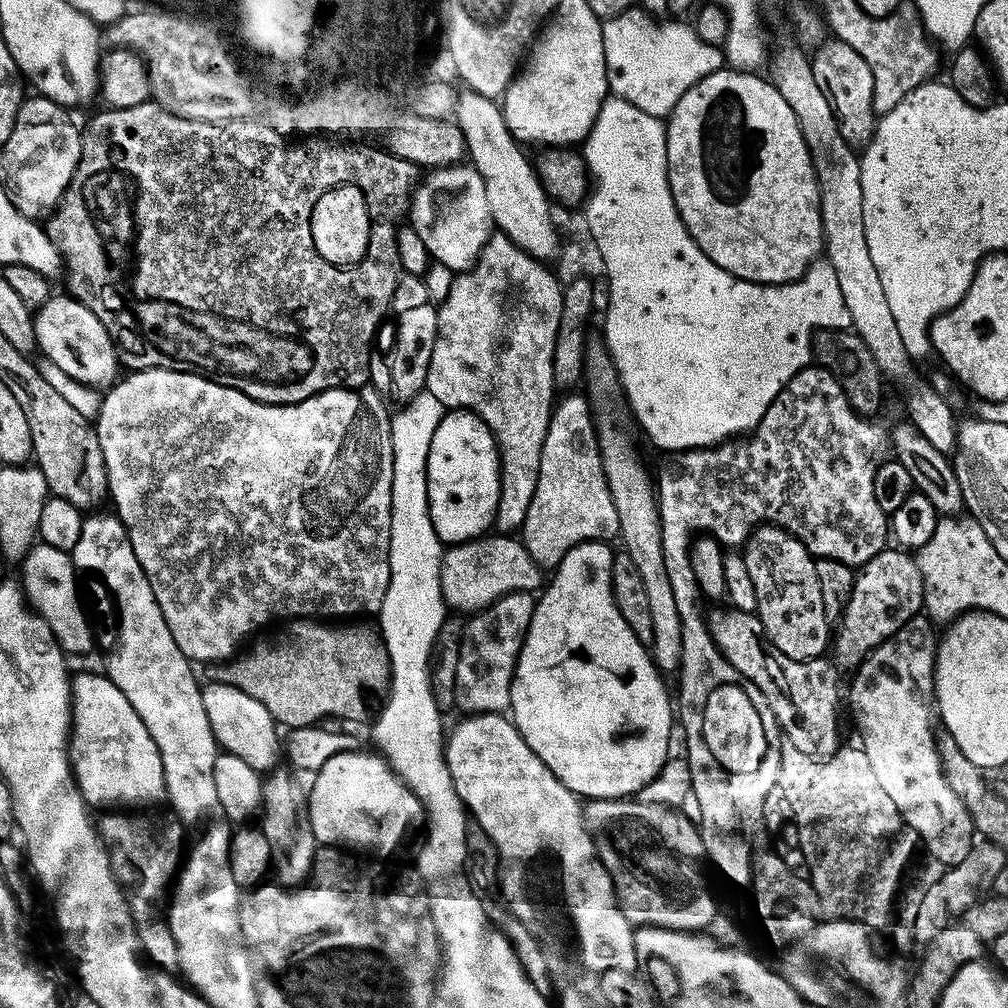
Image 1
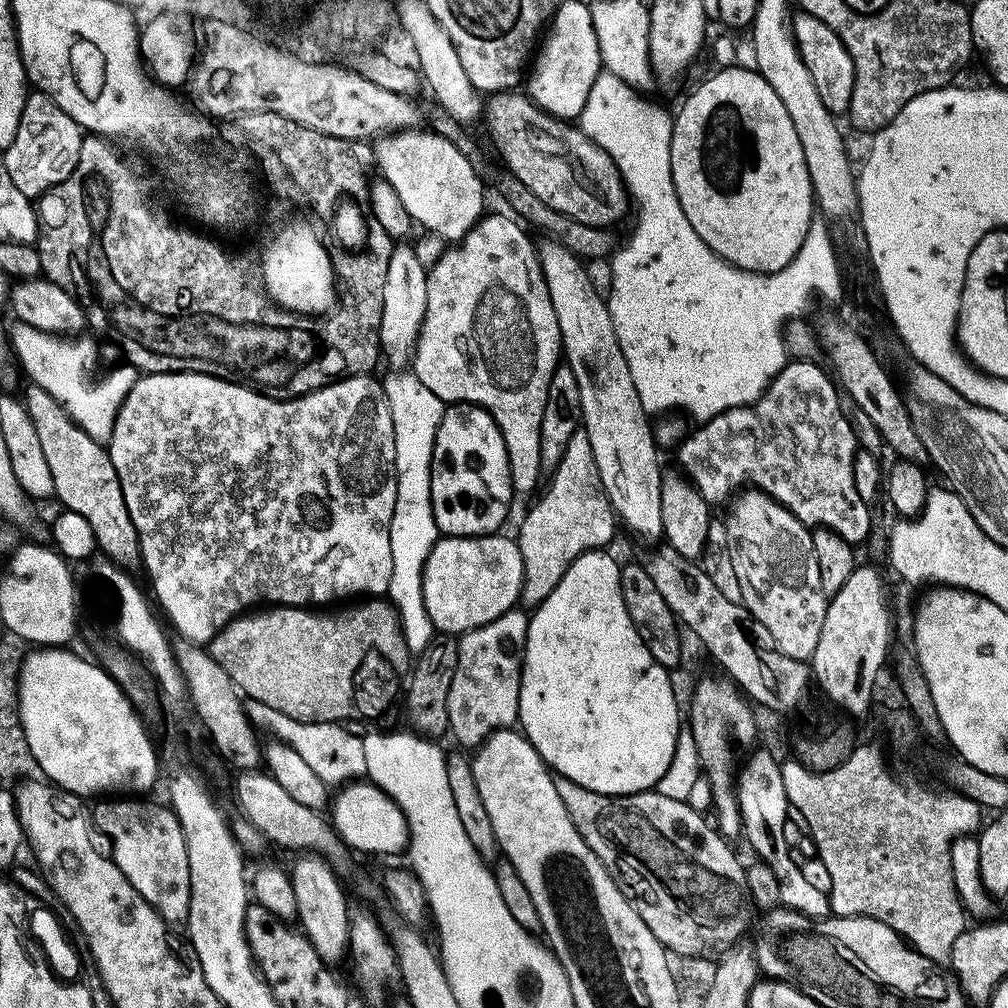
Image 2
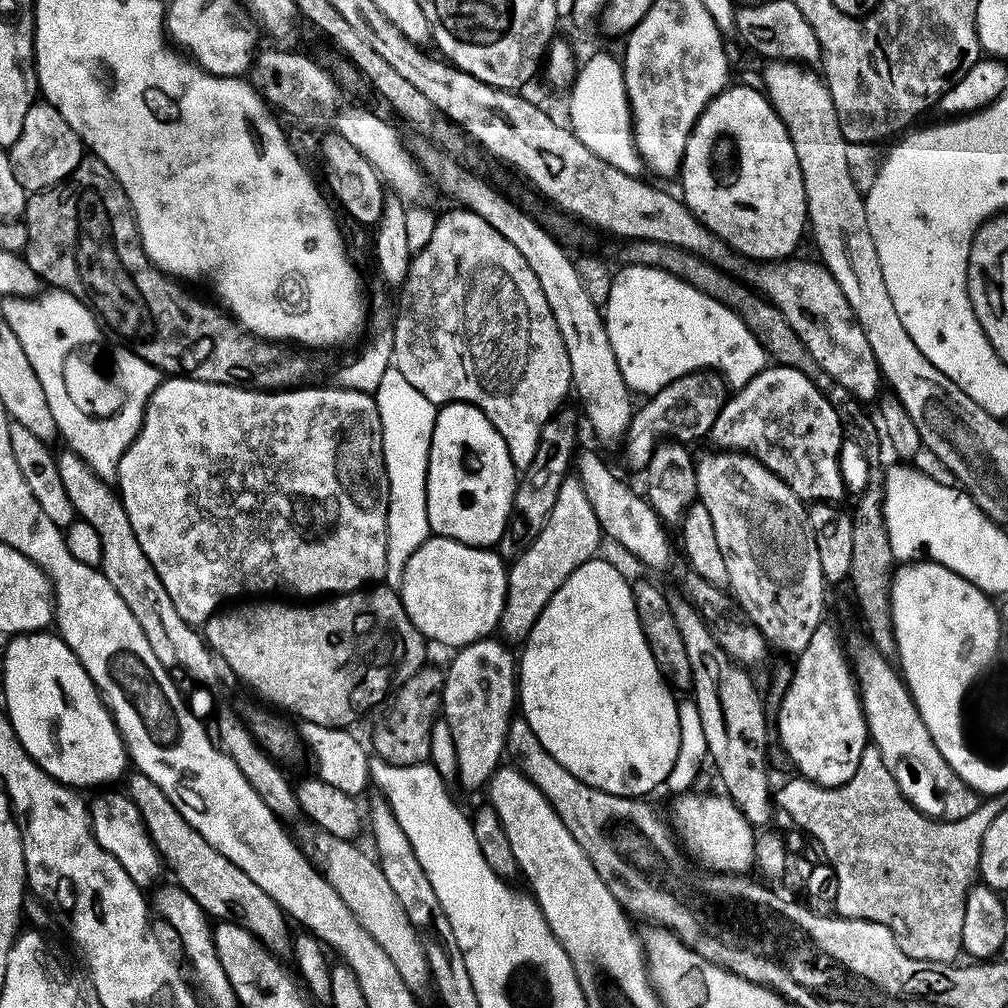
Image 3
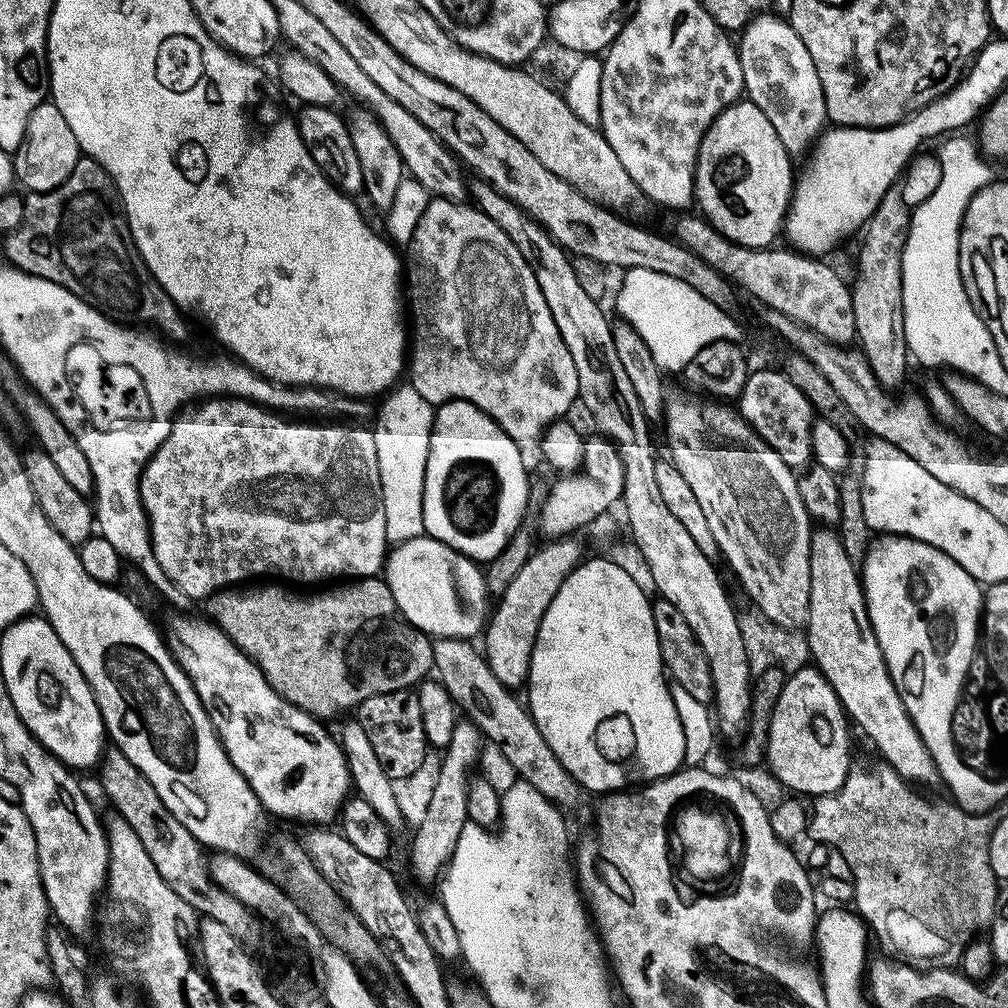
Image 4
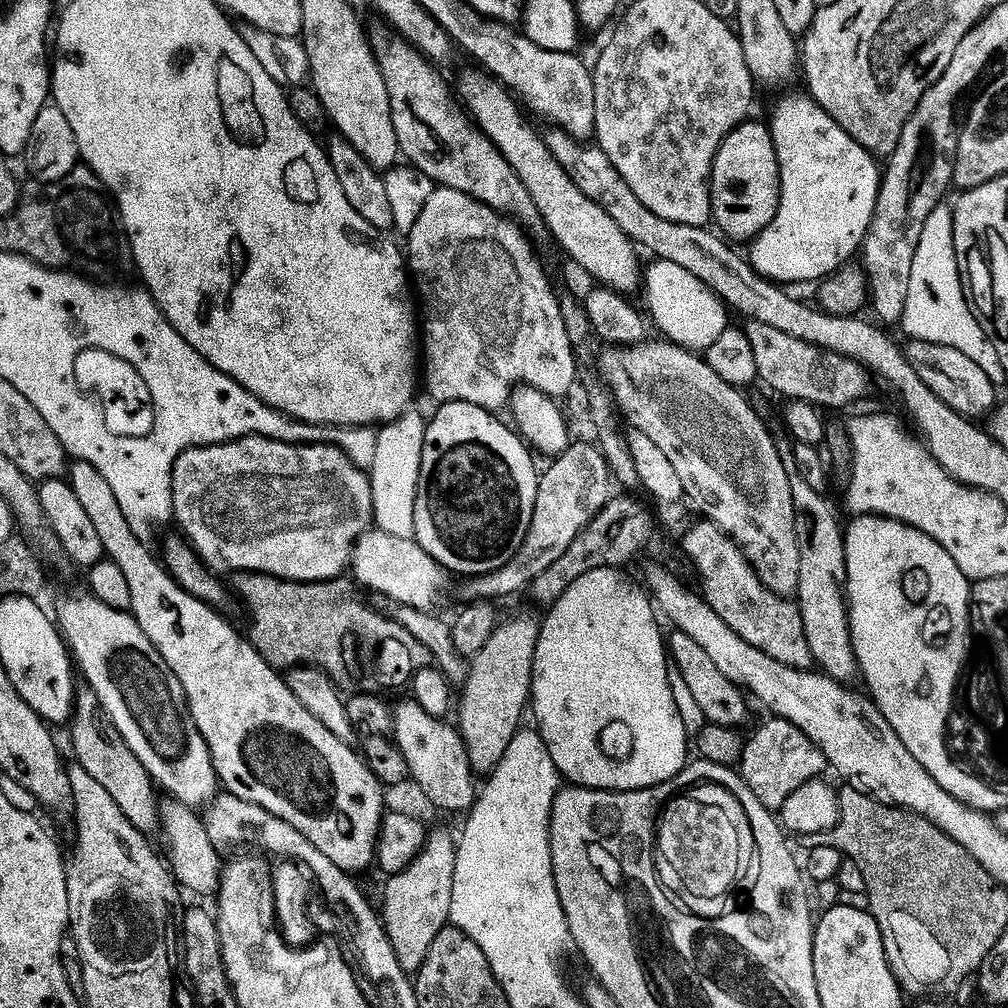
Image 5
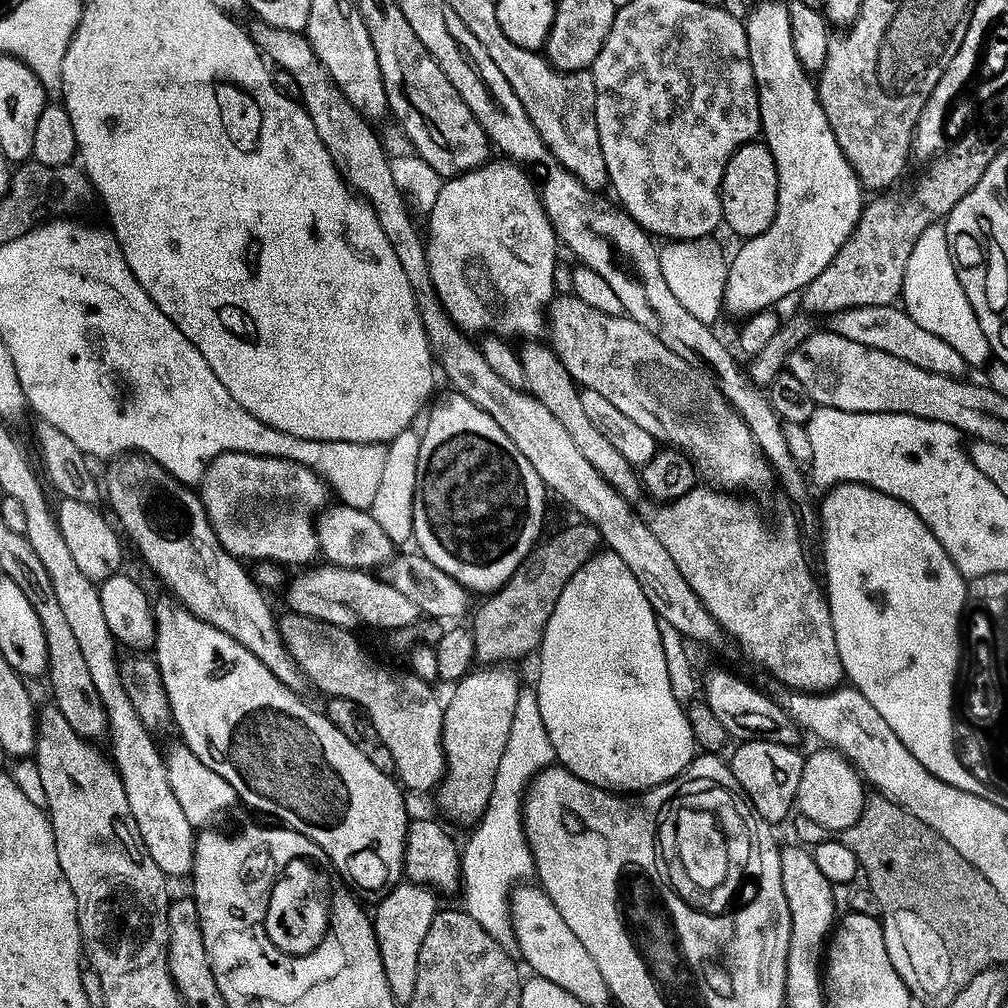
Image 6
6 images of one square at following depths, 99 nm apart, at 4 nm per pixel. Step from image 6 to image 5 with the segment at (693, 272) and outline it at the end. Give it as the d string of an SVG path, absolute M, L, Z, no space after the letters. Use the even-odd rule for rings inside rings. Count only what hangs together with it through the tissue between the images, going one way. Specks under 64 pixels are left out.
M656 260L649 268L647 265L642 272L643 288L644 300L648 303L647 315L650 320L652 315L653 322L660 327L659 335L682 348L689 350L709 348L714 338L718 338L718 334L722 334L722 330L729 327L729 313L720 297L701 280L694 278L690 270L674 266L674 262Z

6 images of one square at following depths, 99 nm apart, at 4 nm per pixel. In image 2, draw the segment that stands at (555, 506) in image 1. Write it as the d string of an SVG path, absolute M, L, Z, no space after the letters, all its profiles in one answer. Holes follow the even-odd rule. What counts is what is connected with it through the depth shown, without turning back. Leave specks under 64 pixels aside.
M583 430L576 432L574 438L566 446L566 454L562 454L562 462L558 462L558 470L547 481L548 489L539 493L540 501L529 510L520 524L518 543L522 554L524 581L522 582L519 603L525 609L534 610L558 586L562 574L570 567L583 552L594 552L609 547L612 535L618 528L618 520L608 502L608 495L598 474L598 466L594 462L594 450L590 446L590 438Z

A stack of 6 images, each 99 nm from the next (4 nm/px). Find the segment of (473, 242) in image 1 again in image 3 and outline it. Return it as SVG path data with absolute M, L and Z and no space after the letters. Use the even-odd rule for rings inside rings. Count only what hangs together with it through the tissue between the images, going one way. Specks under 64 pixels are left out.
M344 108L337 114L334 128L362 154L363 158L369 160L383 183L401 200L405 202L424 200L422 199L424 184L426 185L424 169L414 159L413 153L404 149L404 144L400 141L395 128L387 124L378 113L371 112L368 108Z

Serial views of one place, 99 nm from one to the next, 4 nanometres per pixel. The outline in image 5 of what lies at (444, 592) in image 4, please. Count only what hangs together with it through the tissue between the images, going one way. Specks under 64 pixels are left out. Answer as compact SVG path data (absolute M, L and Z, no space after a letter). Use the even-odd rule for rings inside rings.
M377 527L368 529L356 540L349 569L362 585L392 598L395 603L426 609L434 606L446 577L442 565L430 558L414 538L395 537Z

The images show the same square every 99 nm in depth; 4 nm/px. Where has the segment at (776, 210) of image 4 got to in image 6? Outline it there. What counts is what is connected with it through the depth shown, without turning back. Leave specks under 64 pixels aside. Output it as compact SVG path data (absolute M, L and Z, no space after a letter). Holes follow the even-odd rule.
M763 142L744 144L724 168L720 183L720 214L723 223L739 238L762 234L770 226L778 202L778 174L768 145Z

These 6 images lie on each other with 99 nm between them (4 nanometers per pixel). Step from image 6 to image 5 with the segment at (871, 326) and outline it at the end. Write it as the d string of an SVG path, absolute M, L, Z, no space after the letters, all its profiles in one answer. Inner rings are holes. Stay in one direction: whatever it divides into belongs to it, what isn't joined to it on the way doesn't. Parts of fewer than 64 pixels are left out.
M909 339L907 343L908 345L904 344L902 348L906 362L914 366L914 374L918 374L918 378L922 378L922 382L926 382L930 391L939 400L946 402L950 410L954 410L960 416L980 418L976 416L983 417L996 407L997 385L992 384L990 378L986 378L986 373L967 354L962 354L962 350L954 350L954 346L942 346L938 342L925 340Z

